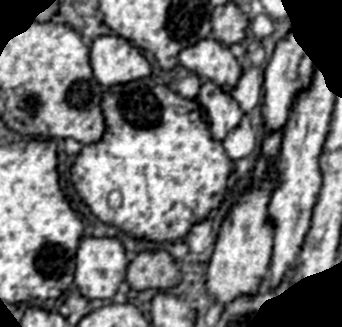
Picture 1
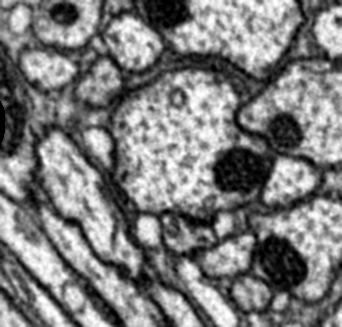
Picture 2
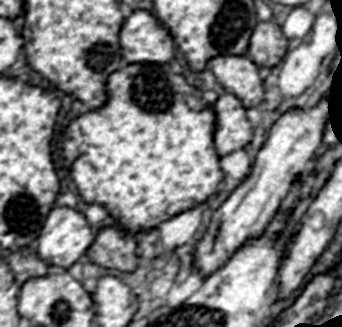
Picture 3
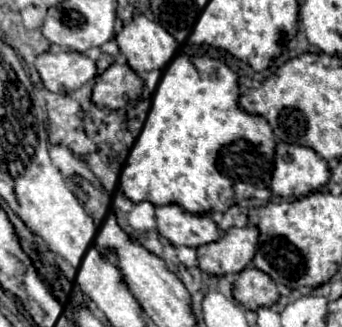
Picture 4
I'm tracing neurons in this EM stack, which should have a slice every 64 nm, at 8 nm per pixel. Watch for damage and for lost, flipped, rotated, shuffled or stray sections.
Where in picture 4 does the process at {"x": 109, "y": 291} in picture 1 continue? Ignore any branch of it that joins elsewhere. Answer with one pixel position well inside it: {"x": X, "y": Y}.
{"x": 149, "y": 48}

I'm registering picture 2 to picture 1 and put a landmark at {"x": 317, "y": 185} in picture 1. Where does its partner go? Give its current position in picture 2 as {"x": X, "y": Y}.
{"x": 65, "y": 266}

